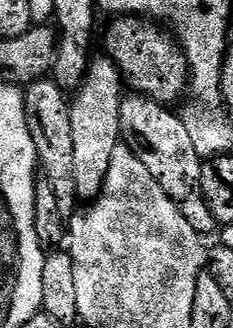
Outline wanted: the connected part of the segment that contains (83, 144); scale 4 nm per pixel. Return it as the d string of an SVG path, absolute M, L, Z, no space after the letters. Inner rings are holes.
M105 56L91 57L84 80L78 85L70 102L72 168L68 178L74 181L75 192L87 200L93 200L102 193L104 180L108 176L108 164L112 164L112 152L116 152L120 144L120 104L123 94L124 83L113 62Z

